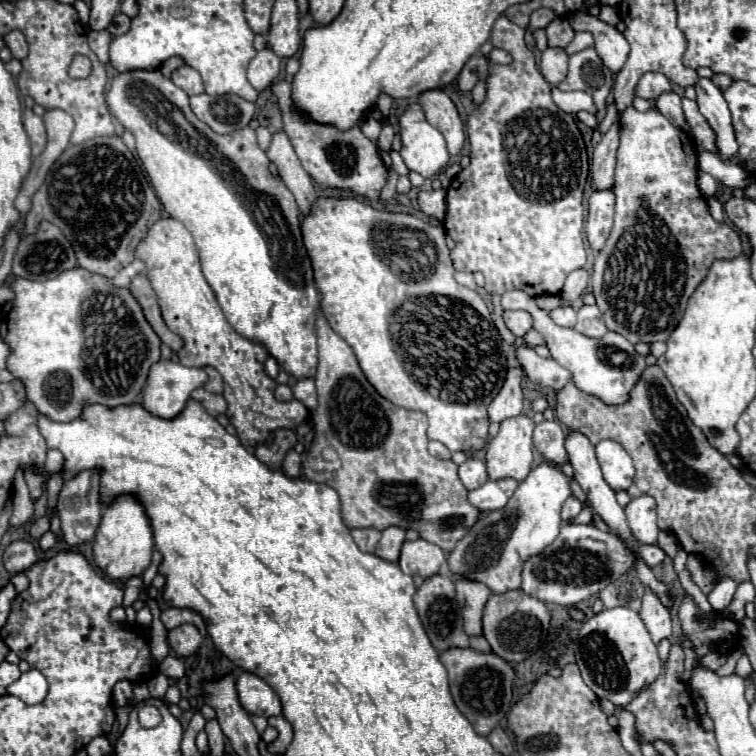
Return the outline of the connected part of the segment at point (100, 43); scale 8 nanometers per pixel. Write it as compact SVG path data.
M90 30L88 32L88 44L90 44L92 52L98 56L98 60L102 64L108 64L108 46L110 46L110 42L112 42L112 38L106 30L102 30L102 32Z

